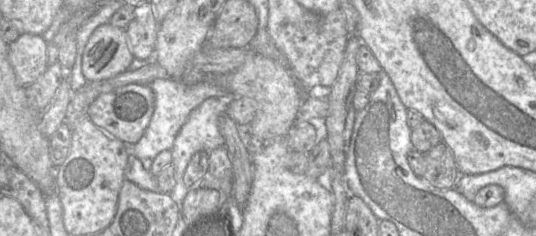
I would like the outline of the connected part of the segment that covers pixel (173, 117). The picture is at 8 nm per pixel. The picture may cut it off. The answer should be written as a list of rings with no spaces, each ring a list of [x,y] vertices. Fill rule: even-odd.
[[[157,78],[148,85],[154,93],[154,111],[142,137],[134,145],[130,145],[130,154],[135,155],[143,167],[150,172],[156,155],[164,150],[171,150],[174,140],[190,113],[203,101],[211,97],[231,95],[219,82],[199,82],[186,85],[177,79]]]

